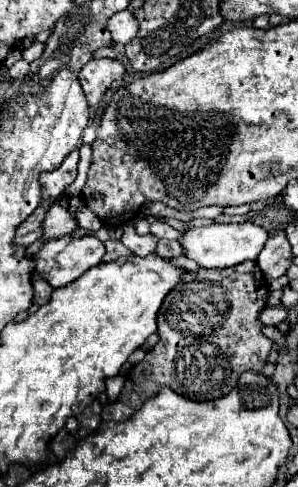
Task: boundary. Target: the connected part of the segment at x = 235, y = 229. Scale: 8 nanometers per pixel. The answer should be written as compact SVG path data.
M245 221L245 223L211 223L207 227L193 227L183 235L181 243L187 251L187 257L197 261L201 267L223 269L239 265L243 261L255 261L267 239L269 231L265 227Z

